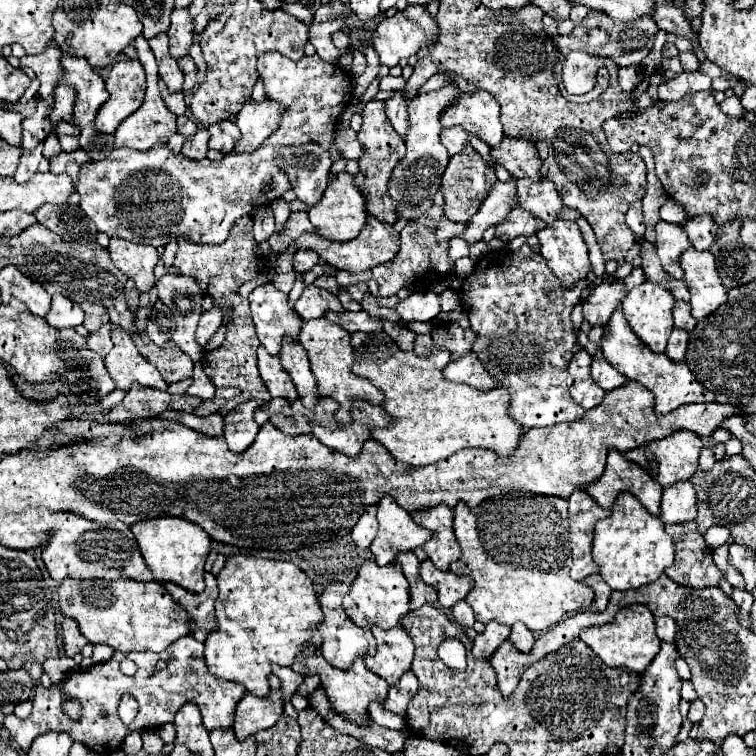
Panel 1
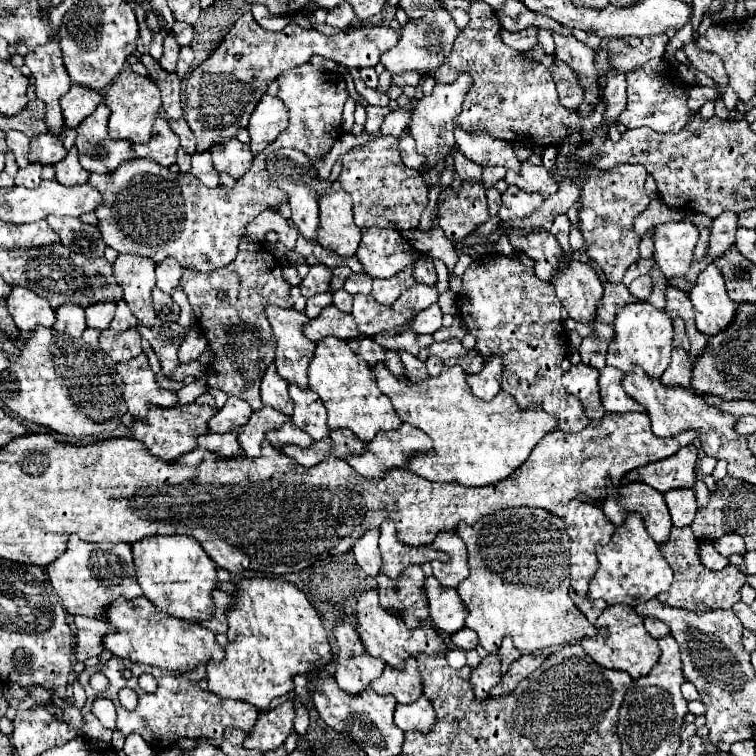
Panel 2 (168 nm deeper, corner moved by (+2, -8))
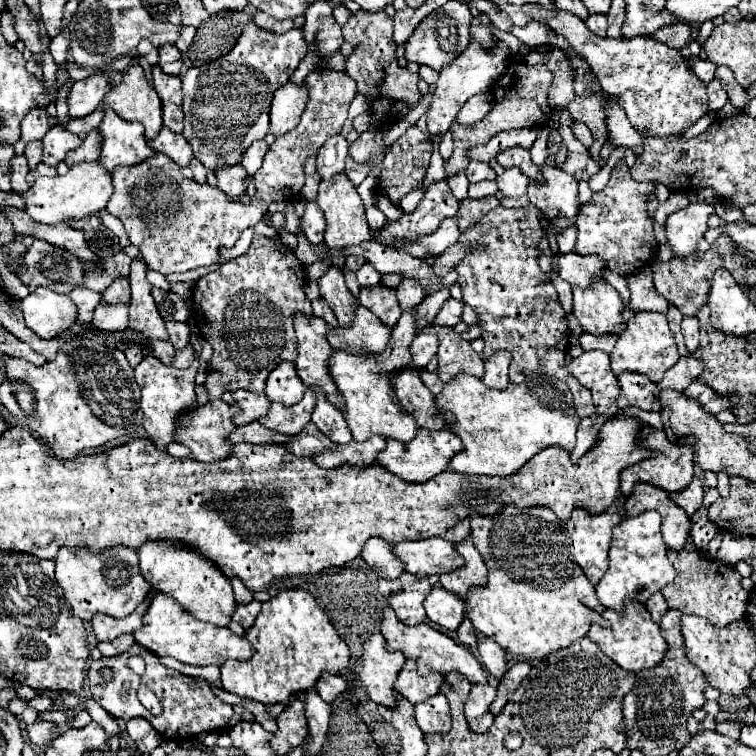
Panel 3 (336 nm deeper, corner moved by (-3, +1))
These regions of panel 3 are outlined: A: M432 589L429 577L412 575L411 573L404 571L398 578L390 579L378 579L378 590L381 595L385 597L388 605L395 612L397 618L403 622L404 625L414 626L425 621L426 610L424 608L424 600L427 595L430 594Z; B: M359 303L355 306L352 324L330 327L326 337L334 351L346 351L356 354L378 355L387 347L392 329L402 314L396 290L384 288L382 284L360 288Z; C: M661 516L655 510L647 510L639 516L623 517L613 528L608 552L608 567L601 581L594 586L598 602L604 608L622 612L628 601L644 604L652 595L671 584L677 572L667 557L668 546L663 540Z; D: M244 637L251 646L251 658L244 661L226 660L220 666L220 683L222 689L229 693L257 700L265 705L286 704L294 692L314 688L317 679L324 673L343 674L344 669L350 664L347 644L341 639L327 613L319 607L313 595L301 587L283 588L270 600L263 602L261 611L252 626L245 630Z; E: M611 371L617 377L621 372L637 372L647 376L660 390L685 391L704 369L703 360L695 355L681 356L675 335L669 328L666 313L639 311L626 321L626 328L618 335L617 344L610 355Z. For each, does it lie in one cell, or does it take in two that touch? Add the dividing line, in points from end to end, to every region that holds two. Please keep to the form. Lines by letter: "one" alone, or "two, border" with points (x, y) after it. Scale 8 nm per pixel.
A: one
B: two, border (359, 303), (364, 305), (390, 328)
C: one
D: one
E: two, border (681, 356), (668, 370), (658, 383)

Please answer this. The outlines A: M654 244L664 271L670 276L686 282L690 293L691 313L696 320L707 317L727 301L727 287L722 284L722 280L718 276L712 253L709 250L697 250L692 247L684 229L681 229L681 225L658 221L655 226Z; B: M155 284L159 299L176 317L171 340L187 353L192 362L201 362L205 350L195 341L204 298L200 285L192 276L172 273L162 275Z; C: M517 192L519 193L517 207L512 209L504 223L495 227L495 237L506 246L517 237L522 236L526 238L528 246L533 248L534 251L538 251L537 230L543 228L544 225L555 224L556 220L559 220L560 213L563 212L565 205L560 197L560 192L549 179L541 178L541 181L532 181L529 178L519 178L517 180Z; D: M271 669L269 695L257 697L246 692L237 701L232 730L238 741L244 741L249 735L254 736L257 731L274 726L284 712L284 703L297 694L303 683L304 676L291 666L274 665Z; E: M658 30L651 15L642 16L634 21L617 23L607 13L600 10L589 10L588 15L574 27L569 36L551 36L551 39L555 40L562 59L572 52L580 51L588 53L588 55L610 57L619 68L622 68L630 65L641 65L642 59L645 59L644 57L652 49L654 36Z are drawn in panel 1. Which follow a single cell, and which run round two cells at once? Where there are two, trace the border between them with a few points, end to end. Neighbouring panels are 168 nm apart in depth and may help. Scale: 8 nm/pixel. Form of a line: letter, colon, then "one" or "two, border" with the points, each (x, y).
A: two, border (691, 247), (687, 248), (678, 259), (684, 273), (683, 279)
B: one
C: two, border (517, 206), (526, 208), (544, 224)
D: two, border (272, 674), (280, 681), (279, 691), (284, 702)
E: one

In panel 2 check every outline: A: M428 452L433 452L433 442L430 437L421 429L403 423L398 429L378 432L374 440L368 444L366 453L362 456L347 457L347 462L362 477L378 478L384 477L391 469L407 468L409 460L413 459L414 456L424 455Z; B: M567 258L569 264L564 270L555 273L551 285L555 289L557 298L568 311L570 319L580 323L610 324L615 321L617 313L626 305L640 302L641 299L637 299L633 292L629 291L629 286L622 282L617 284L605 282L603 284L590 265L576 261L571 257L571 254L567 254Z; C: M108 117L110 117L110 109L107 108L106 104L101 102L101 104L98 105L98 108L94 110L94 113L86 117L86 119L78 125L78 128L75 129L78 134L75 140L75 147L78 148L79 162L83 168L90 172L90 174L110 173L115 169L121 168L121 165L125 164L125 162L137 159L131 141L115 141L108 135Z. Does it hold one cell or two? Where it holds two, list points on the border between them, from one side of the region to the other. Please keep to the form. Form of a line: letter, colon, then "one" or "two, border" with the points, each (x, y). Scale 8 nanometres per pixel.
A: one
B: two, border (603, 284), (602, 295), (596, 305), (597, 321)
C: one

